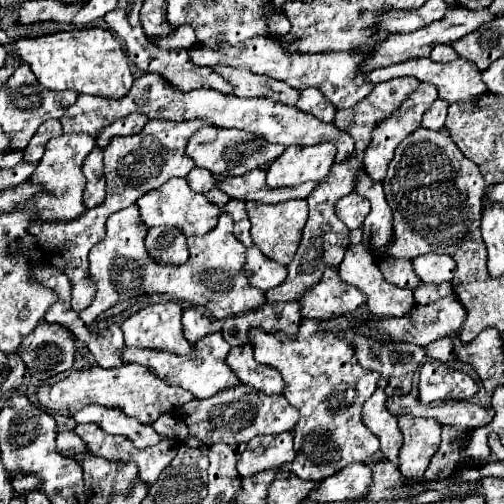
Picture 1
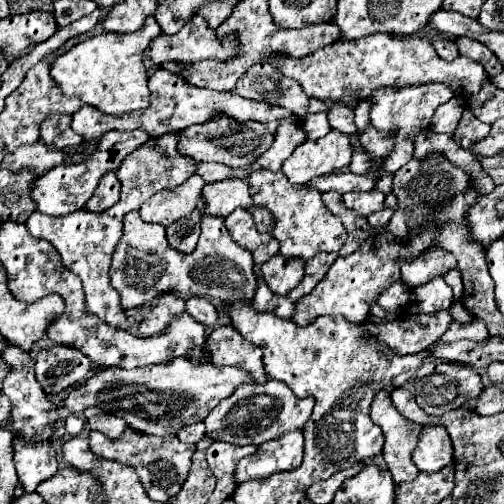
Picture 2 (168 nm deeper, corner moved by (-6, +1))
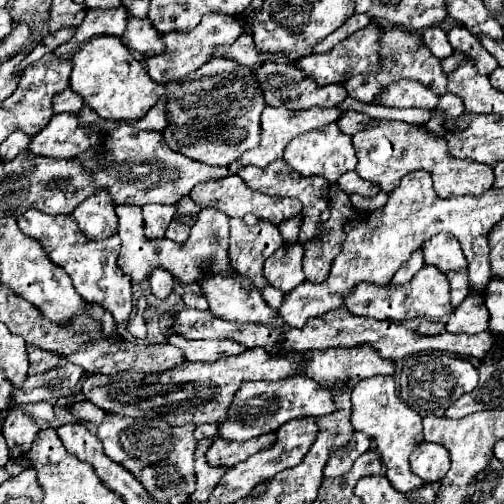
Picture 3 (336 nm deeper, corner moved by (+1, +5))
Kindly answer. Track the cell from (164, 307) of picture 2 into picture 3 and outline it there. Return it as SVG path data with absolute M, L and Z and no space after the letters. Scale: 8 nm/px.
M153 268L151 276L149 276L149 286L157 298L167 298L173 290L173 284L175 284L173 274L165 272L163 268Z

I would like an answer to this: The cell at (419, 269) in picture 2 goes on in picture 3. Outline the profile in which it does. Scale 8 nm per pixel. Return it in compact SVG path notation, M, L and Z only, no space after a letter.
M445 234L433 236L433 240L423 244L423 254L425 254L425 262L437 266L443 274L451 270L467 268L461 244L455 236L445 236Z

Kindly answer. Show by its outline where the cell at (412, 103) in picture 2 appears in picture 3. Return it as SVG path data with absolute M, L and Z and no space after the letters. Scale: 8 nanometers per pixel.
M395 26L383 28L379 58L381 58L381 68L377 72L371 72L365 76L353 76L353 80L349 80L345 84L351 98L361 100L361 102L373 102L375 94L381 92L381 88L389 86L391 82L403 80L403 78L405 80L421 80L421 84L425 84L439 96L447 92L447 74L441 68L441 60L431 54L431 50L421 40L421 34L403 30L403 28L395 28Z

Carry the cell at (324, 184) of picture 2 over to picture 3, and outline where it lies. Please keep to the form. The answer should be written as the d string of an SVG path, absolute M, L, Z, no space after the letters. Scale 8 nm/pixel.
M383 120L381 124L369 124L369 128L365 128L361 134L352 136L352 143L358 158L357 174L361 174L365 180L377 182L383 192L391 192L393 188L397 188L401 178L415 170L427 170L433 176L435 192L441 198L483 194L495 182L493 168L485 168L485 164L449 158L445 152L445 140L429 136L423 126Z

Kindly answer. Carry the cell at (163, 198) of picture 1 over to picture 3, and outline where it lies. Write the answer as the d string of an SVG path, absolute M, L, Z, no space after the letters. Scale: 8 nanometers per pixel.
M161 204L143 206L145 238L149 238L149 240L165 238L165 230L171 224L173 216L175 216L175 206L161 206Z

